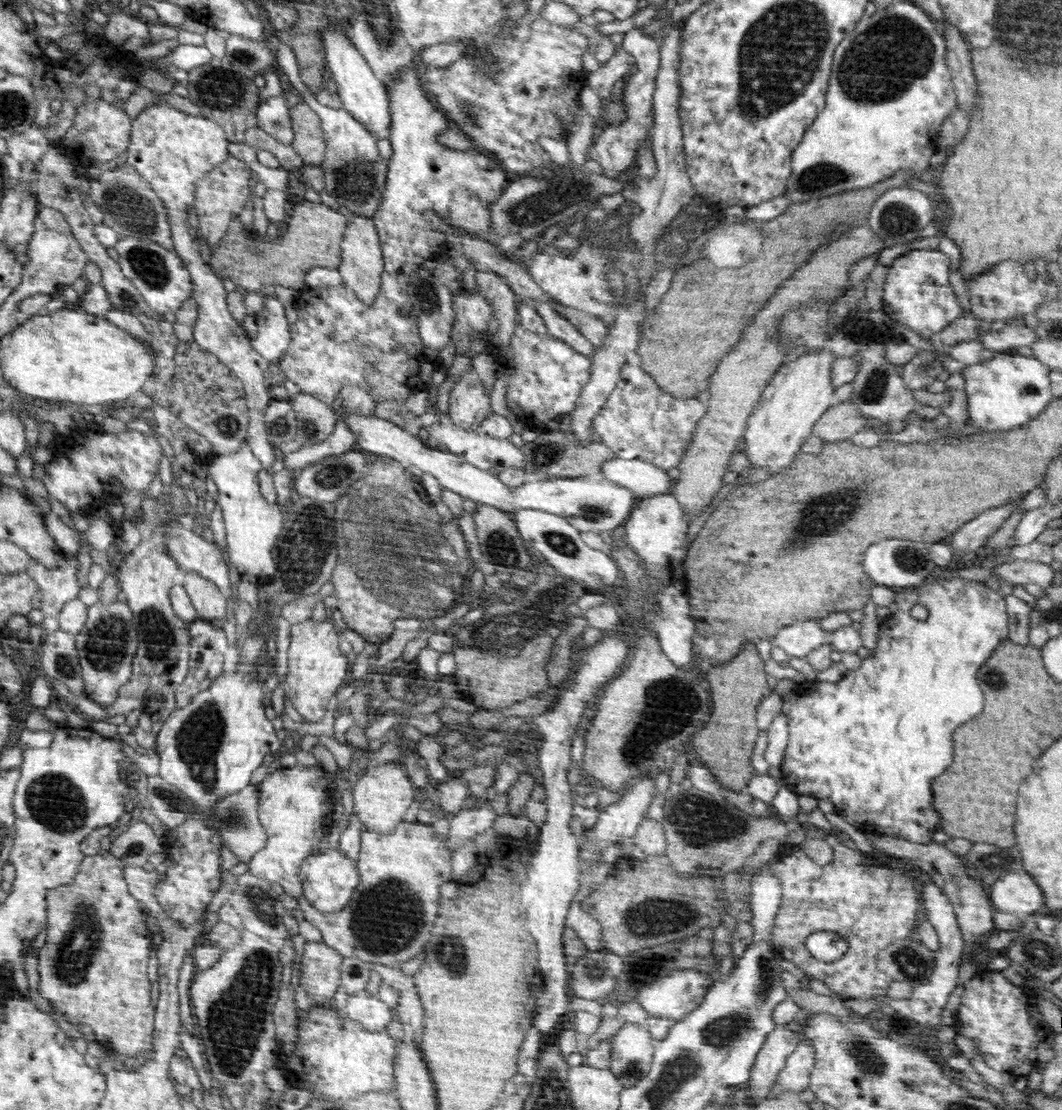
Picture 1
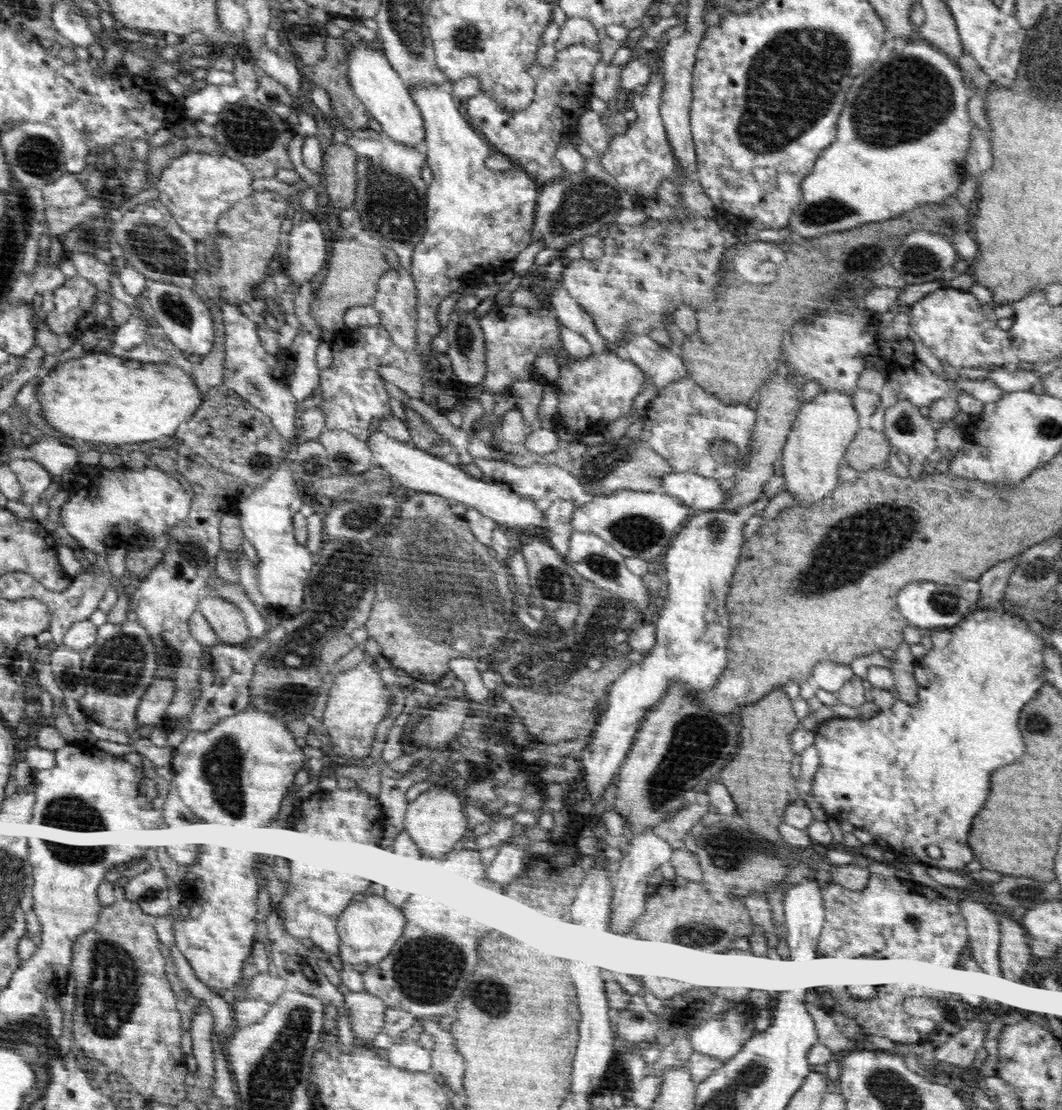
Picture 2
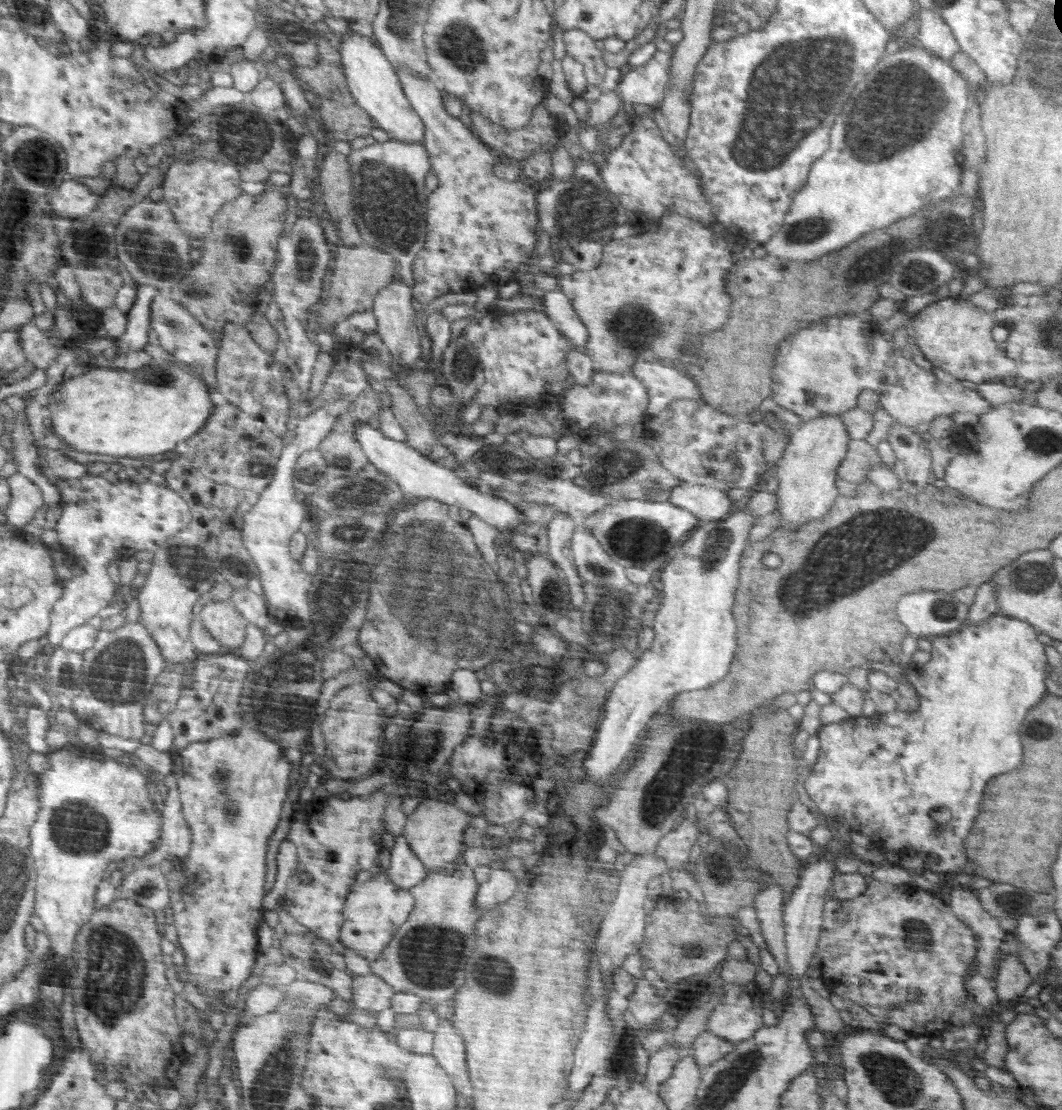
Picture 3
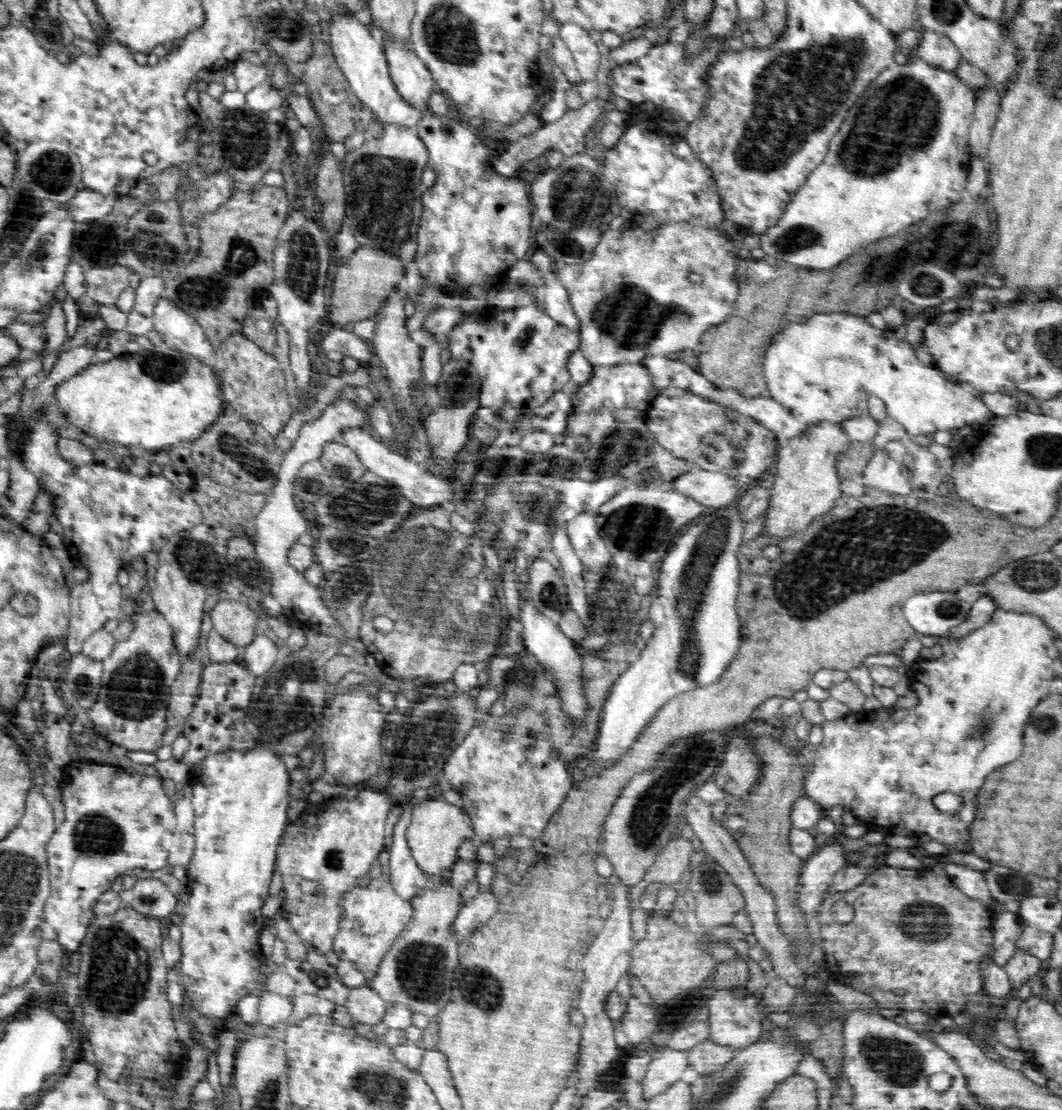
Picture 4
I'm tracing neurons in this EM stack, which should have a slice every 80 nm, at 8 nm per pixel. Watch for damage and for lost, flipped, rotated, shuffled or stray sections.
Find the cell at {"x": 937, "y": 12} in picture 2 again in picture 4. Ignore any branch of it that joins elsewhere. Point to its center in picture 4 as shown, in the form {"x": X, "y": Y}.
{"x": 938, "y": 50}

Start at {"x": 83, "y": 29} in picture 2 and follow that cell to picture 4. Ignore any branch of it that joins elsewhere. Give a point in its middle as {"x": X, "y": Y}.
{"x": 80, "y": 26}

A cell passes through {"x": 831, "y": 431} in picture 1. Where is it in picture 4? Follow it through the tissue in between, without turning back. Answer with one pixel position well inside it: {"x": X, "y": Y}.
{"x": 851, "y": 466}

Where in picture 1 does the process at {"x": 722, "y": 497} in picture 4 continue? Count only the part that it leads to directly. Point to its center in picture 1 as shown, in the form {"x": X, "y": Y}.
{"x": 646, "y": 480}

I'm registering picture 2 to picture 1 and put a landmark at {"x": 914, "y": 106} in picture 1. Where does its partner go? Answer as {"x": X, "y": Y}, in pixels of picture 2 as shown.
{"x": 937, "y": 151}

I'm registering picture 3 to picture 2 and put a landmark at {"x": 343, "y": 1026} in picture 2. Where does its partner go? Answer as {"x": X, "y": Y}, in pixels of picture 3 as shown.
{"x": 346, "y": 1012}

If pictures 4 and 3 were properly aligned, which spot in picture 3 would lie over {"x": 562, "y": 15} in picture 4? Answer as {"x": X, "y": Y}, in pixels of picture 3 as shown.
{"x": 569, "y": 22}

